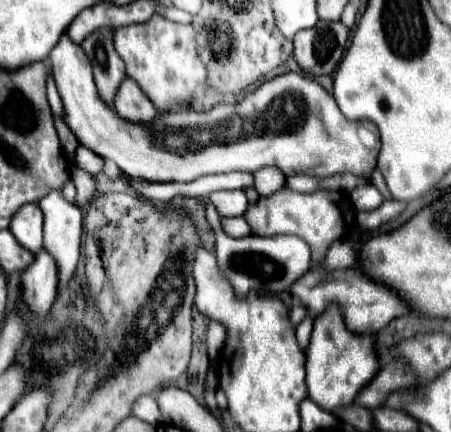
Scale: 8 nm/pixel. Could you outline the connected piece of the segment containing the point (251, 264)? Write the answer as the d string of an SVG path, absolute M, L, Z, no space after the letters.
M222 230L216 232L216 262L220 272L230 280L236 296L244 298L252 290L264 290L266 294L278 294L288 290L290 282L298 280L310 268L311 251L298 236L244 236L232 238Z

